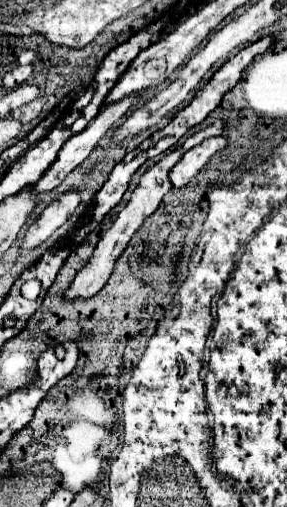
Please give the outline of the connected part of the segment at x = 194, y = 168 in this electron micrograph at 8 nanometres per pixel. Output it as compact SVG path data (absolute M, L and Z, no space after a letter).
M209 137L203 143L199 143L193 149L189 149L169 173L171 185L175 189L185 187L203 169L203 165L211 159L211 155L221 151L225 145L227 145L225 137Z

